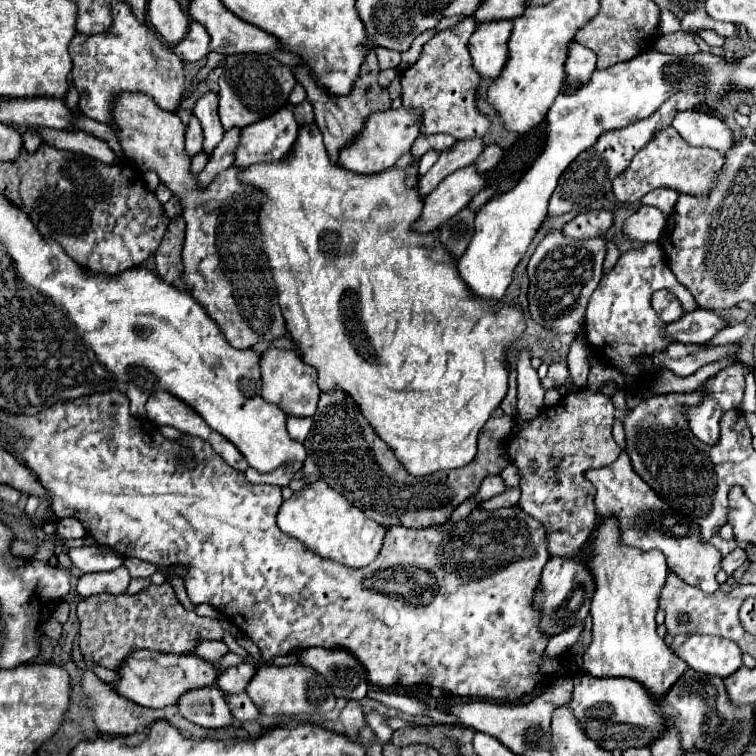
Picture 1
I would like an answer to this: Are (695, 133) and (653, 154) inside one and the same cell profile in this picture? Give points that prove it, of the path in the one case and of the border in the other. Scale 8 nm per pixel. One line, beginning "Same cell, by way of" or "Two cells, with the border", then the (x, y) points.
Two cells, with the border (672, 126), (691, 146), (697, 148), (710, 148), (719, 151), (722, 155), (725, 156)

